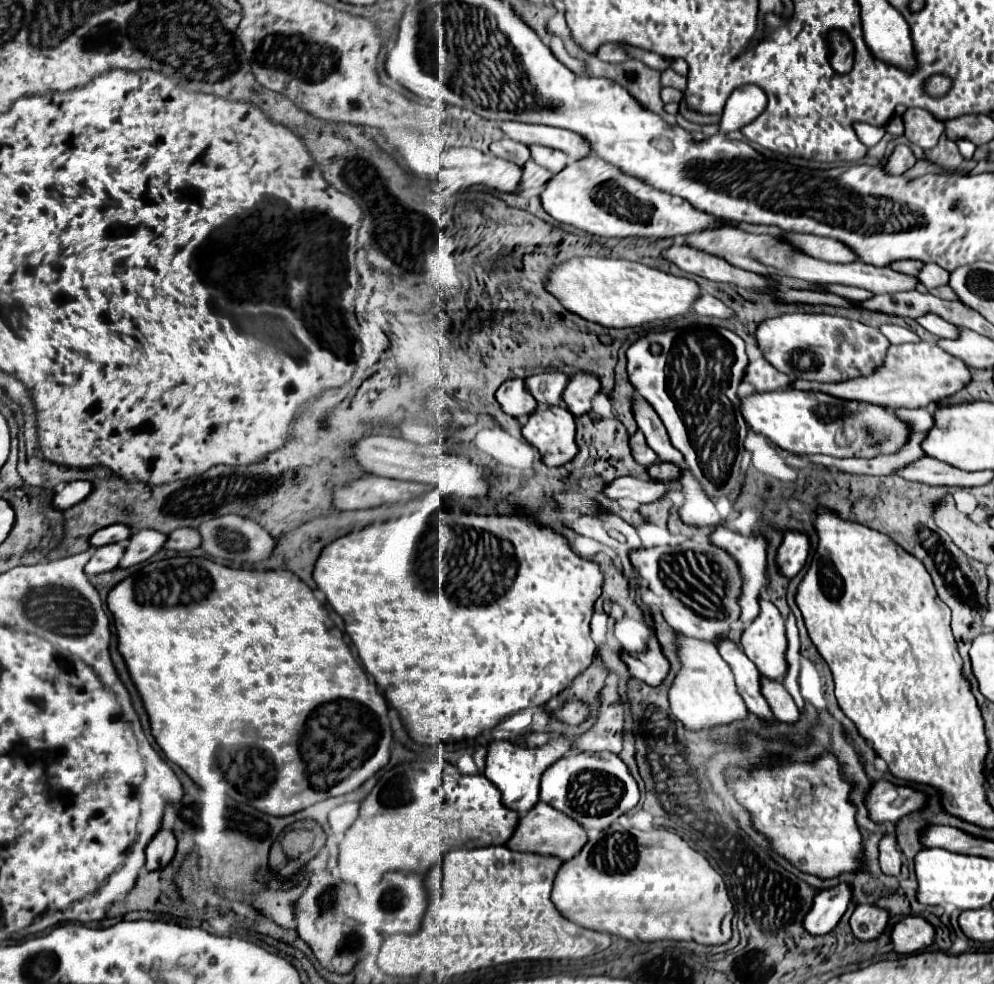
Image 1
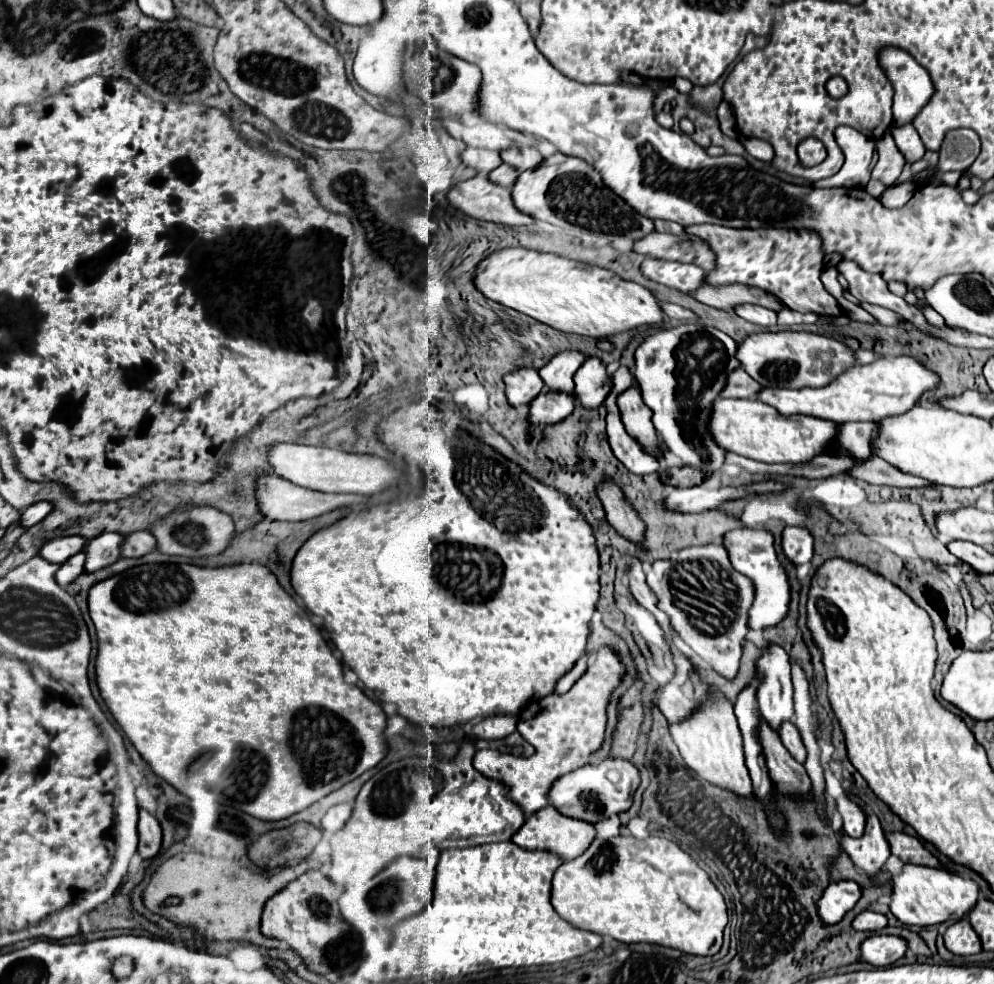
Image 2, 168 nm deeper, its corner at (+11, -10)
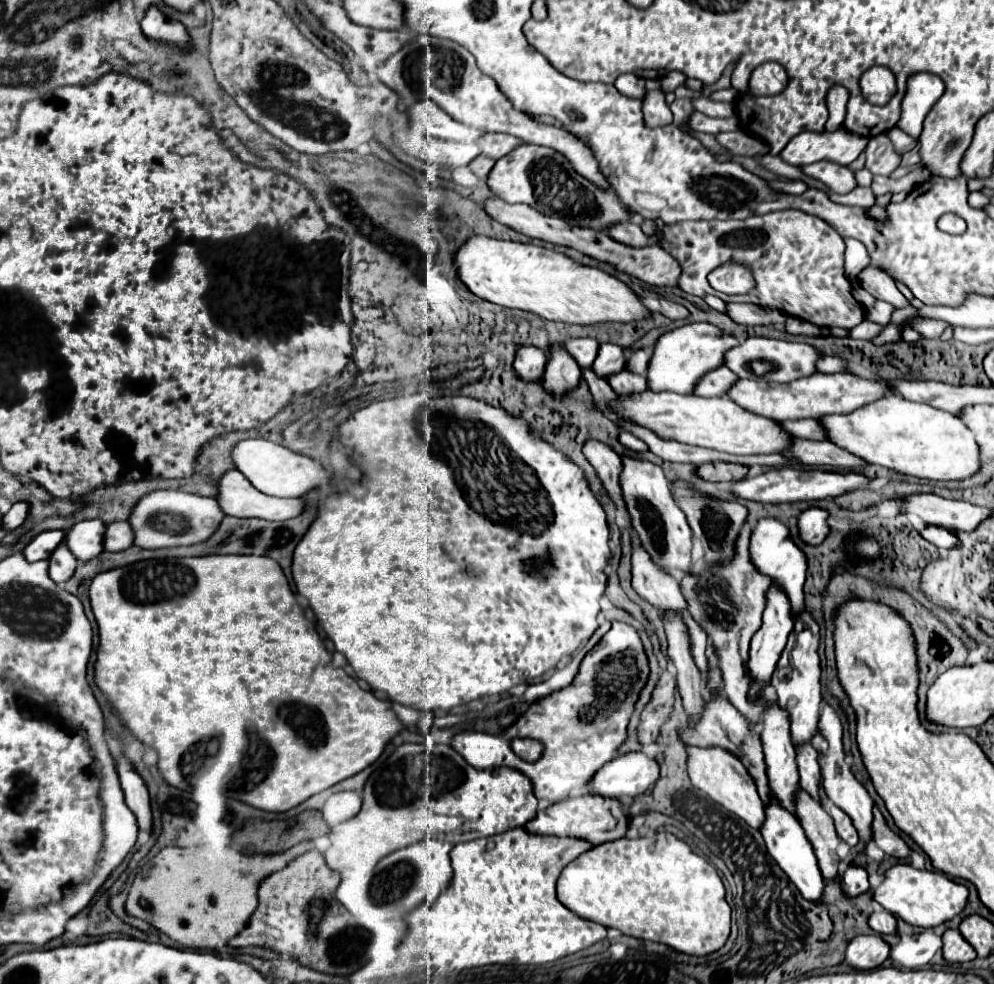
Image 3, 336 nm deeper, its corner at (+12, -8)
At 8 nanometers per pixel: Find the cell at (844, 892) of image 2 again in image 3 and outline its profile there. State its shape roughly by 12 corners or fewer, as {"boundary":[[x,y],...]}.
{"boundary":[[849,866],[841,878],[847,896],[869,890],[867,870]]}

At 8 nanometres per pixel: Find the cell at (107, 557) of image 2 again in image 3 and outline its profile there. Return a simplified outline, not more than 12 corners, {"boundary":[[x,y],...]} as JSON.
{"boundary":[[81,520],[65,534],[79,562],[103,550],[105,524]]}

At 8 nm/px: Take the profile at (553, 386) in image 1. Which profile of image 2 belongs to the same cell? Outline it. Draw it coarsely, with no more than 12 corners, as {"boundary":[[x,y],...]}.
{"boundary":[[560,352],[542,370],[544,390],[574,390],[580,352]]}

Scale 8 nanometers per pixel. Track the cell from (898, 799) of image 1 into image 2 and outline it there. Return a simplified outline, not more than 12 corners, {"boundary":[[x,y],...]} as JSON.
{"boundary":[[846,794],[836,800],[846,834],[860,838],[866,812]]}

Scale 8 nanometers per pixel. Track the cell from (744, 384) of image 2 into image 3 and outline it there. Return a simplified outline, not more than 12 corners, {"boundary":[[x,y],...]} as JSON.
{"boundary":[[719,366],[697,382],[697,396],[725,396],[737,376]]}

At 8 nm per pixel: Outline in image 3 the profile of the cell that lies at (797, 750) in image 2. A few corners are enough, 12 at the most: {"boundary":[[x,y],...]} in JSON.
{"boundary":[[813,746],[797,748],[801,786],[817,802],[821,768]]}

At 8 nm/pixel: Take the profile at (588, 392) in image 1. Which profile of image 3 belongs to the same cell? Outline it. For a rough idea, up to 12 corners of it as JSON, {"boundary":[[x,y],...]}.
{"boundary":[[601,344],[593,370],[607,378],[625,368],[625,348]]}

